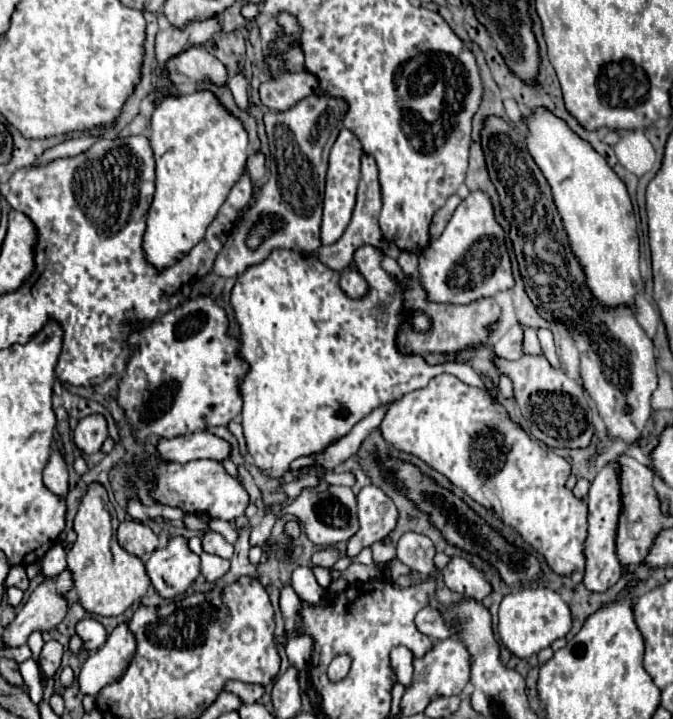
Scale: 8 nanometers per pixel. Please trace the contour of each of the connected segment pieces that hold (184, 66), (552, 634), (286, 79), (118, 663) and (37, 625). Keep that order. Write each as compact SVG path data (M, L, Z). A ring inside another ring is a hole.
M193 47L169 59L167 69L169 69L169 79L177 83L177 89L183 94L195 92L194 81L209 81L211 85L217 85L217 87L227 87L229 83L225 65L201 47Z
M549 587L519 589L519 591L511 591L501 601L501 607L499 607L501 641L513 655L521 659L549 647L555 639L565 637L569 629L571 629L571 609L555 589L549 589Z
M275 73L271 79L261 83L259 95L261 103L273 111L285 111L293 107L303 97L315 93L317 77L313 73Z
M127 623L119 625L107 639L107 643L89 655L79 673L79 689L83 695L95 697L105 685L111 685L123 677L129 661L135 655L135 637Z
M65 569L57 579L47 579L41 583L29 597L29 601L23 605L23 609L17 613L13 623L9 623L1 635L1 645L3 647L21 647L27 643L27 637L33 631L49 631L55 629L67 615L67 603L65 603L65 593L73 589L71 583L71 573Z

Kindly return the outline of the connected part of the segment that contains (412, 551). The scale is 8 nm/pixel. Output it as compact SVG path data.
M405 533L397 541L397 557L399 557L399 561L403 565L407 565L409 569L413 569L413 571L419 571L419 573L435 571L433 555L435 555L435 547L425 535Z

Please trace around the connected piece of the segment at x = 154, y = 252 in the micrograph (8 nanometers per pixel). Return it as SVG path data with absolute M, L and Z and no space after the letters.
M209 91L163 99L151 117L151 147L157 163L155 199L143 235L145 261L157 273L181 261L217 217L231 185L247 173L247 133Z

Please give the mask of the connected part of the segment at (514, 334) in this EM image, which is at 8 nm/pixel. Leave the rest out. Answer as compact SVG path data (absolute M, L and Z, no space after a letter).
M519 325L511 327L501 339L497 339L493 343L493 353L495 357L503 357L503 359L519 359L521 357L521 339L523 339L523 331Z

